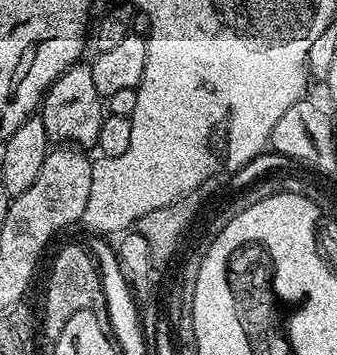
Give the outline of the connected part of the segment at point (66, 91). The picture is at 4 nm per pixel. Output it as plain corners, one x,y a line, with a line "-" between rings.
84,61
66,68
63,75
58,76
48,86
47,91
44,92
42,106
38,111
38,117
53,144
75,145
80,149
95,148
98,141
98,129
102,129
105,114
102,96
98,93
98,89
94,89
91,66

